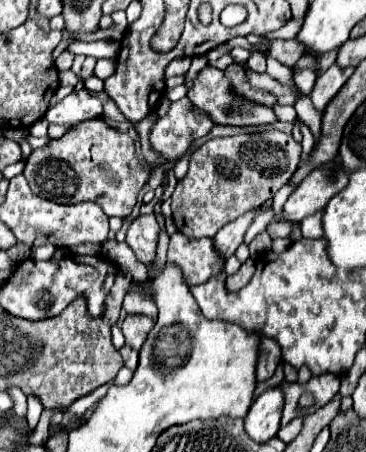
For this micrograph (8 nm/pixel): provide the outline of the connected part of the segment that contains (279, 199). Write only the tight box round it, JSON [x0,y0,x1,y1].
[273,184,297,216]

